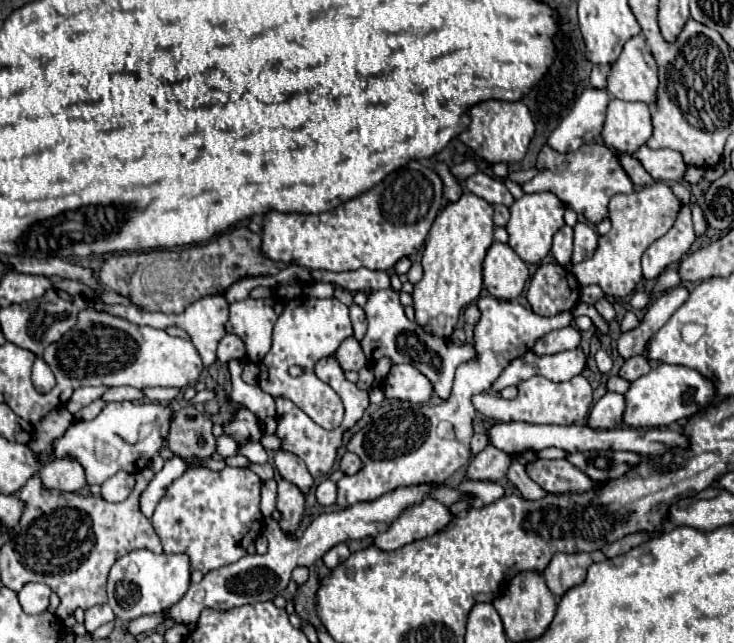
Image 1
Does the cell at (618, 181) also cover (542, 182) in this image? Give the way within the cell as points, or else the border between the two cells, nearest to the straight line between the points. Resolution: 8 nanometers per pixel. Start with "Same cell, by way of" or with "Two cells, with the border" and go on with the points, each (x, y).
Same cell, by way of (598, 185), (585, 194), (570, 186)

